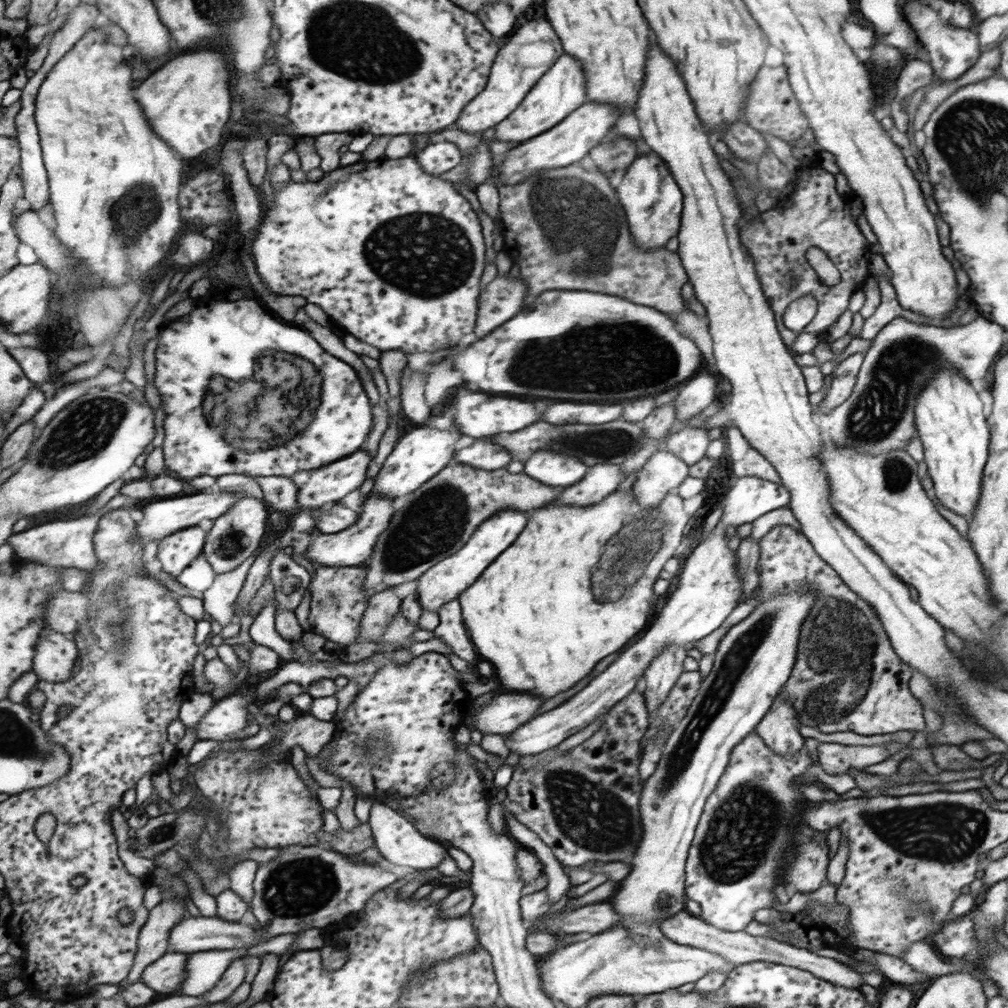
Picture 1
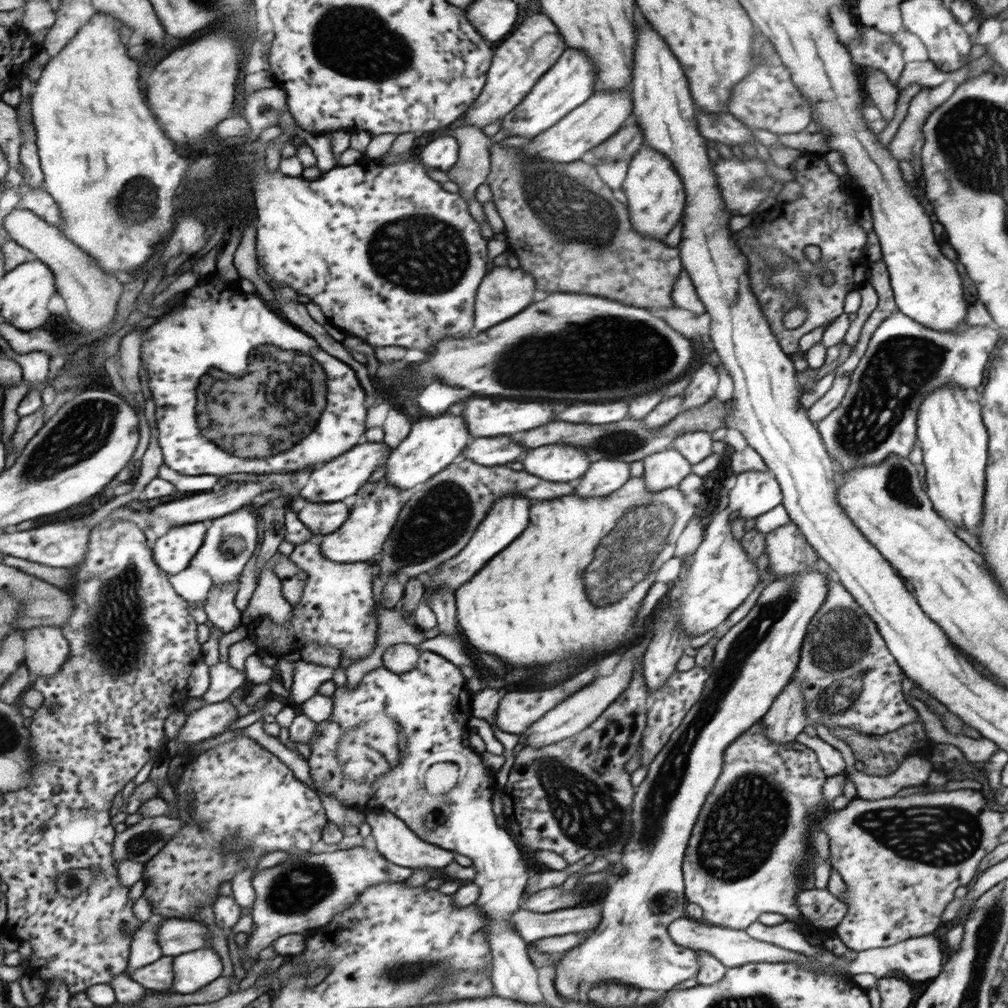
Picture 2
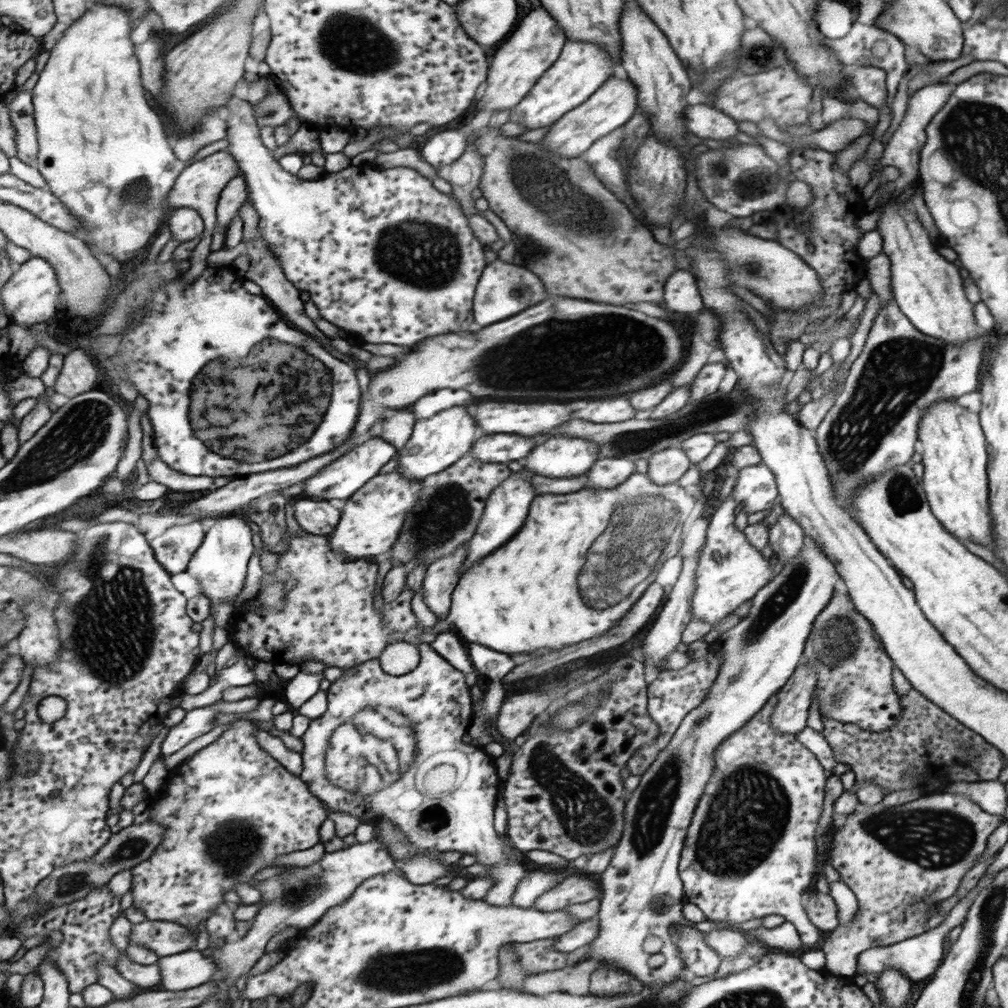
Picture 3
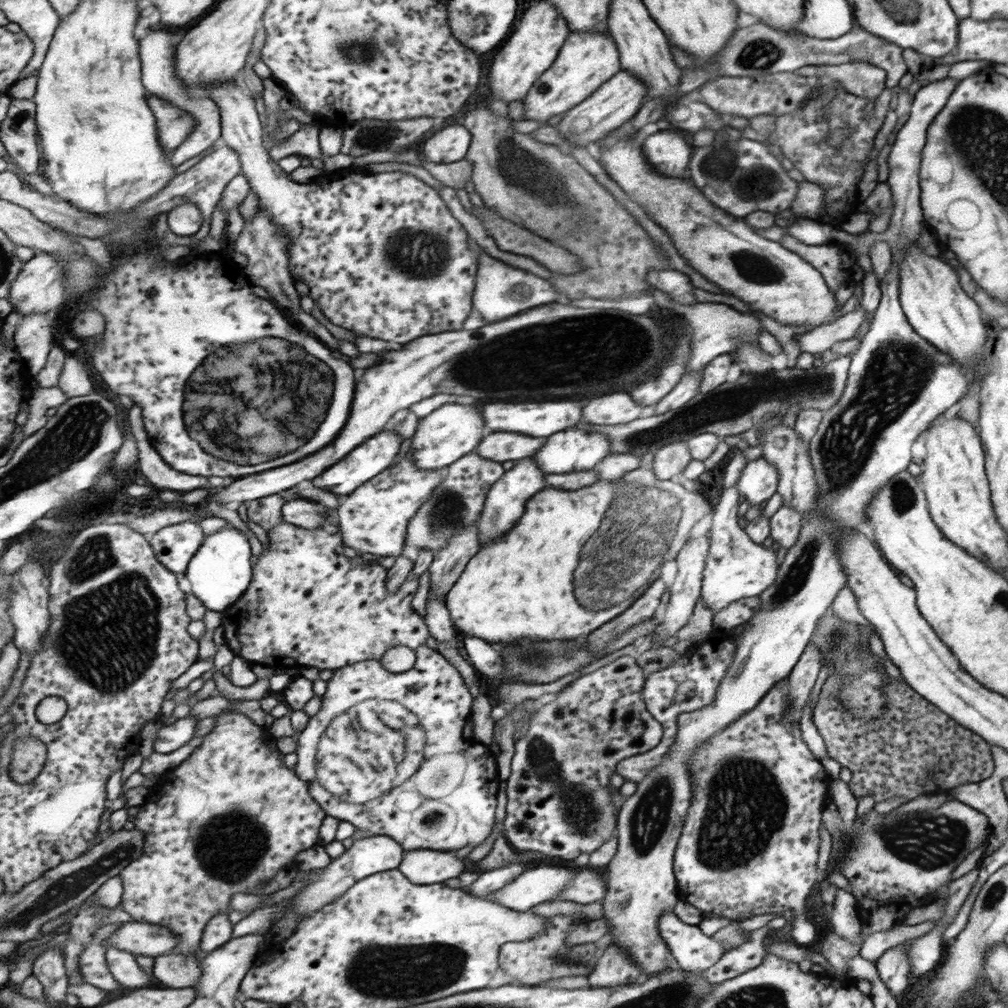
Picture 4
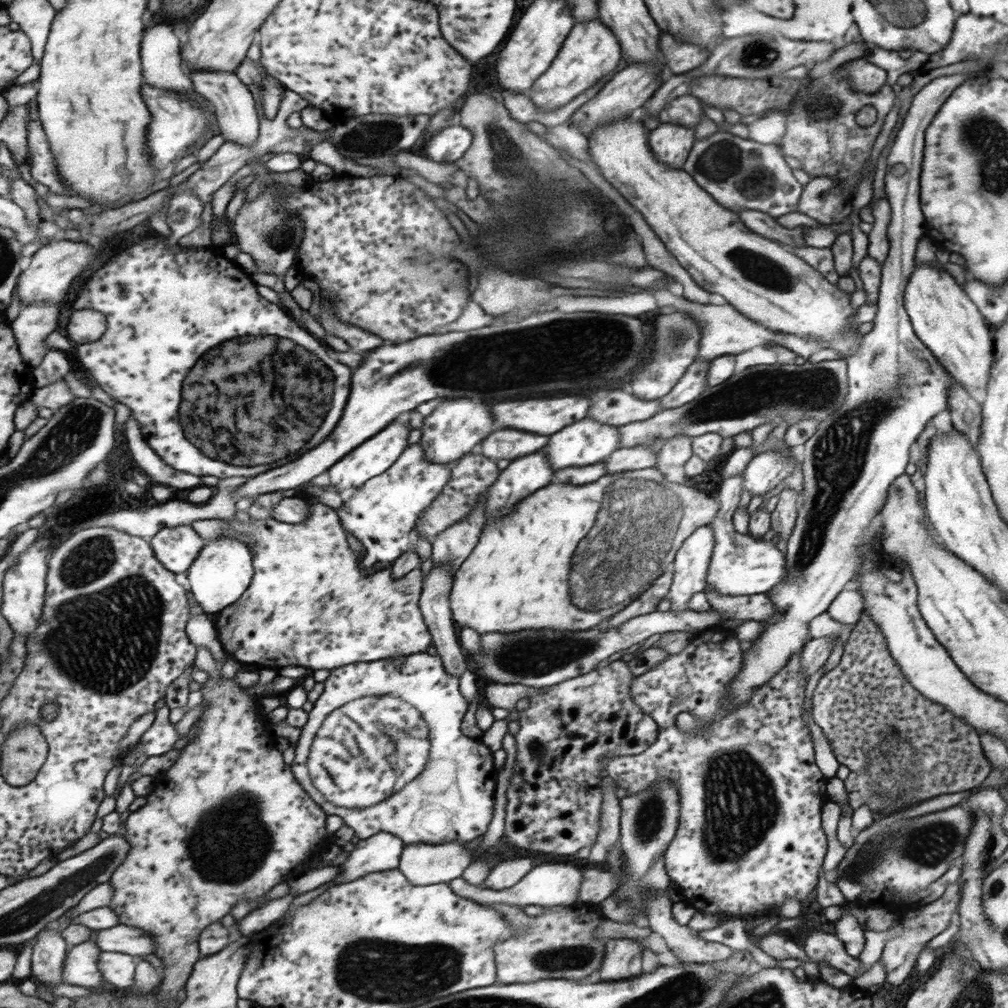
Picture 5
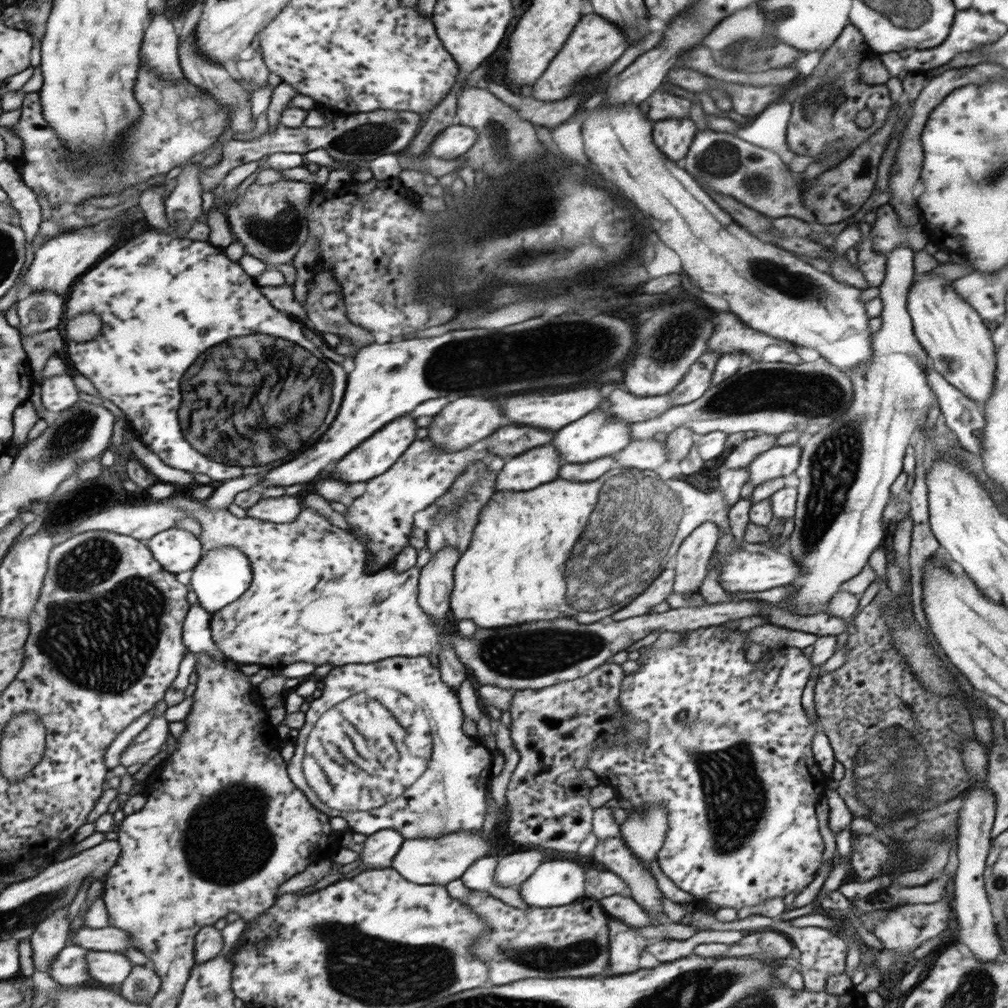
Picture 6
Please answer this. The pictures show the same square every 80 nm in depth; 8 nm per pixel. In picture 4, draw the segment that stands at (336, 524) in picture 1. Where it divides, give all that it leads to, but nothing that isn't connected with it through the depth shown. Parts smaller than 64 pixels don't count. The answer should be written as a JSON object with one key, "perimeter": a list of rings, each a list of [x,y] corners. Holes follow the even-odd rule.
{"perimeter":[[[309,499],[287,501],[283,508],[282,517],[285,523],[305,527],[308,529],[324,525],[330,508]]]}

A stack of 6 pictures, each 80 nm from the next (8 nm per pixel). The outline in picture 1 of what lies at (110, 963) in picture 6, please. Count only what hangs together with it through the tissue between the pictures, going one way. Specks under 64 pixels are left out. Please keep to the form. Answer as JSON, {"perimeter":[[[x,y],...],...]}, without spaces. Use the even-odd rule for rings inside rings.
{"perimeter":[[[188,952],[167,953],[144,970],[142,981],[165,996],[180,993],[189,955]]]}

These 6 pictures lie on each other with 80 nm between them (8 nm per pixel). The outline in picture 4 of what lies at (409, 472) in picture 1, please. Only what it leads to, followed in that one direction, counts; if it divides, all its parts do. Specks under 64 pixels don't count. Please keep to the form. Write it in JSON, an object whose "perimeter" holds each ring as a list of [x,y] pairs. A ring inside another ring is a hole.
{"perimeter":[[[445,404],[429,416],[420,419],[411,444],[413,451],[410,450],[409,453],[420,469],[441,471],[477,446],[477,442],[485,434],[483,428],[483,418],[479,412],[475,412],[471,404]]]}

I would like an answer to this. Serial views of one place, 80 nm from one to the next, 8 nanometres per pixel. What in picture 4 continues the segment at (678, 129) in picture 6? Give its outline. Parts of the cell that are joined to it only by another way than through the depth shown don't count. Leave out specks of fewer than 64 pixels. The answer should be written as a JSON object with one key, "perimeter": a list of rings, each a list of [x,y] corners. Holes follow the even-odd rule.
{"perimeter":[[[658,130],[648,135],[642,145],[642,153],[649,164],[662,175],[683,177],[683,170],[689,160],[689,144],[675,130]]]}

